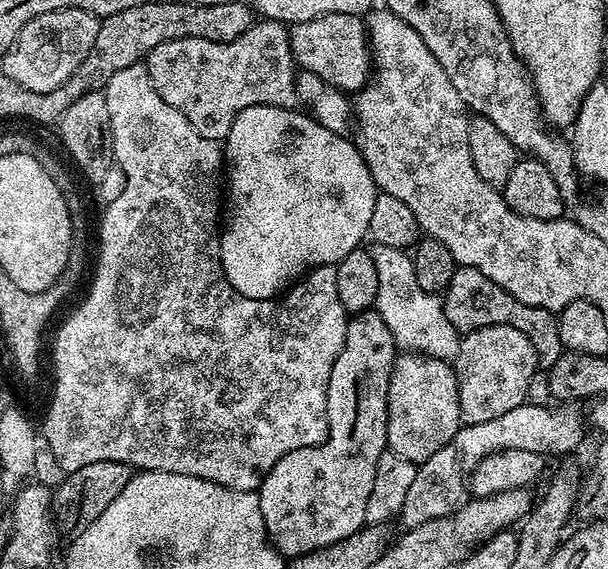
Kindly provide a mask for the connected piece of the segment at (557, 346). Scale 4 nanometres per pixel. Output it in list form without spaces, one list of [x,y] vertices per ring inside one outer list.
[[[457,267],[454,278],[450,278],[450,282],[444,287],[442,299],[450,326],[454,326],[461,334],[482,330],[482,326],[514,326],[514,330],[526,334],[526,338],[530,338],[530,346],[534,346],[536,363],[541,369],[552,368],[554,362],[558,362],[560,355],[566,351],[558,334],[557,313],[518,302],[510,294],[506,294],[502,286],[490,282],[490,278],[482,274],[482,270]]]

